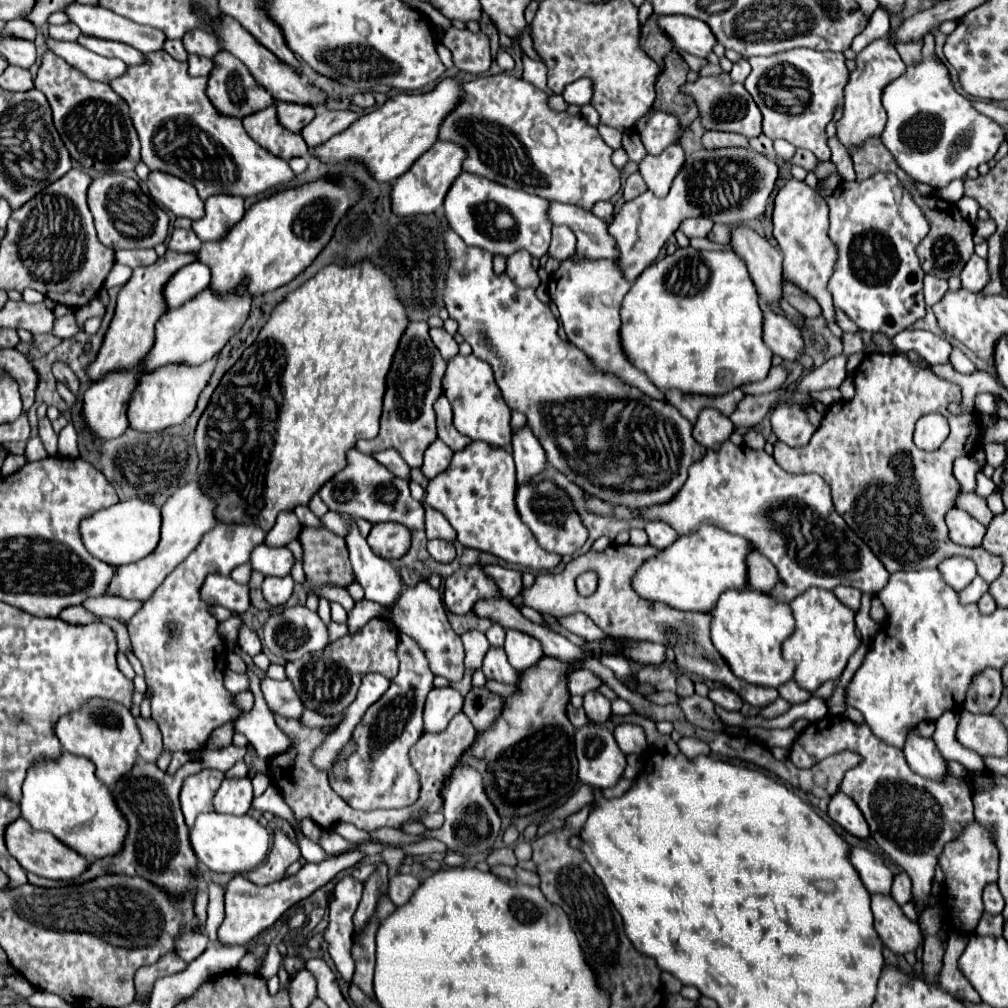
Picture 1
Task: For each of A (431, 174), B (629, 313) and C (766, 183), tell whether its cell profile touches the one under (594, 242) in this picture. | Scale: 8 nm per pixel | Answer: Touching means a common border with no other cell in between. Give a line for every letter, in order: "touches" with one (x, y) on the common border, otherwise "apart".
A: apart
B: apart
C: touches (616, 243)

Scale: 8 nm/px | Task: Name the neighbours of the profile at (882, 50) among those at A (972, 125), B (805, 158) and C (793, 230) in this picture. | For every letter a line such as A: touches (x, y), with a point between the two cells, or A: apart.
A: touches (882, 100)
B: apart
C: apart

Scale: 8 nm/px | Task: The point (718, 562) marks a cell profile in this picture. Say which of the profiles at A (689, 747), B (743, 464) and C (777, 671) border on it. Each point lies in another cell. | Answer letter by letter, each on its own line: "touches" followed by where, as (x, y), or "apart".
A: apart
B: touches (718, 527)
C: touches (721, 593)

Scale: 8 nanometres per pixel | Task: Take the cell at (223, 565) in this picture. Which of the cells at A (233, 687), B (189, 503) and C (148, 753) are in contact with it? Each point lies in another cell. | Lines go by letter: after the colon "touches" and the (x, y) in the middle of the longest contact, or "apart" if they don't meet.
A: touches (223, 683)
B: touches (181, 562)
C: touches (159, 731)

